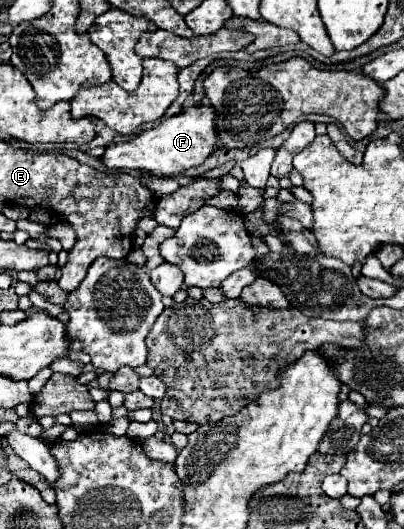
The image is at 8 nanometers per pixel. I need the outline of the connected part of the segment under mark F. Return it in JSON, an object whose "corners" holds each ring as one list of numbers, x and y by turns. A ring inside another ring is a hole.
{"corners":[[192,106,172,118,164,118,158,126,140,132,134,140,108,146,100,160,112,170,142,170,156,176,178,176,188,168,200,166,214,152,218,144,214,118,216,112,210,106]]}

